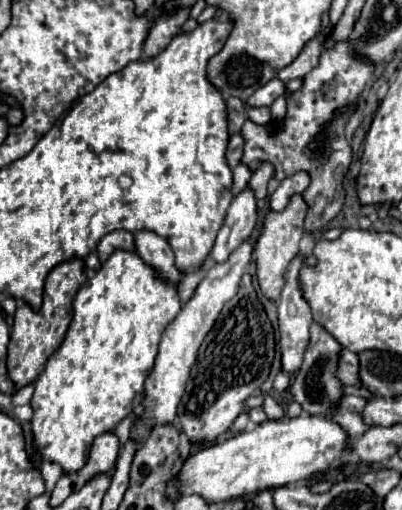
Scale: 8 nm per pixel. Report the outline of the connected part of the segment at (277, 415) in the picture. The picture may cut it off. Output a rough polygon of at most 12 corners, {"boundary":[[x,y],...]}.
{"boundary":[[265,397],[263,409],[269,419],[281,419],[283,409],[271,397]]}

